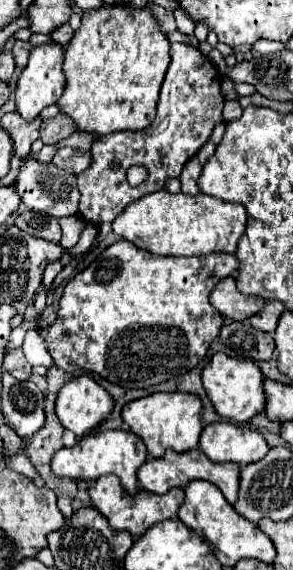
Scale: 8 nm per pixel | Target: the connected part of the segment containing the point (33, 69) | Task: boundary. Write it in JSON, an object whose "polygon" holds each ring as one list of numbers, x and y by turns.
{"polygon":[[48,43,48,45,36,45,30,53,30,61,26,65,26,69,22,71,22,75,18,77,16,83,16,111,22,115,24,121,34,121,38,117,38,113,48,107,54,105,56,99,60,99,62,91,64,91,64,73,62,73,62,61,64,61,64,51,58,43]]}

